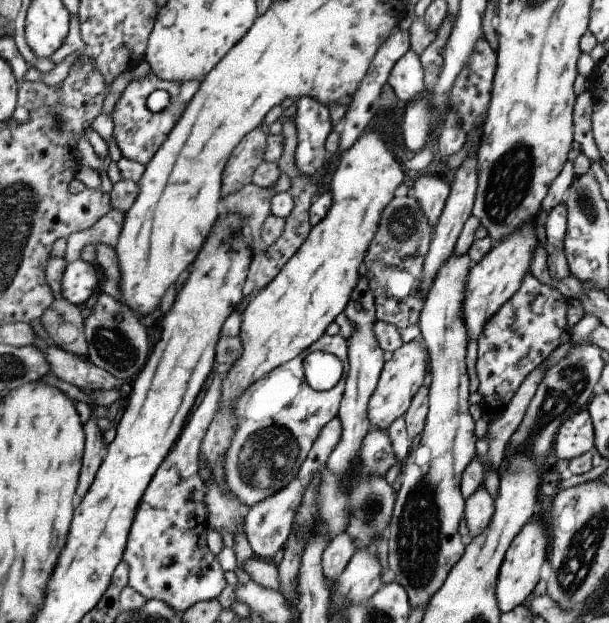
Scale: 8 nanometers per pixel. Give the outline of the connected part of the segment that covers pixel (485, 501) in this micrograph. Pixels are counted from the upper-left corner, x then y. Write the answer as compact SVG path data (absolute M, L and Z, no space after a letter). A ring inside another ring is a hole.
M480 487L465 500L465 503L465 518L468 523L469 537L474 539L482 531L486 531L490 525L496 511L495 499L485 487Z

